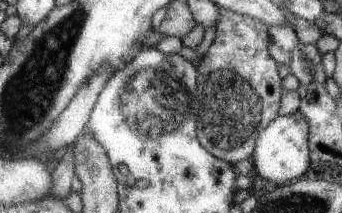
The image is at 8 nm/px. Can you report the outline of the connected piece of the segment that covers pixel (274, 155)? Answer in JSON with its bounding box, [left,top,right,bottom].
[251,111,309,186]

